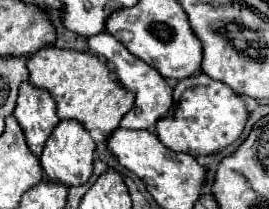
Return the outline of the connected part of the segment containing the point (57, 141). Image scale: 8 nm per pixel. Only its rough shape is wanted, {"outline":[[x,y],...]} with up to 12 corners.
{"outline":[[60,120],[40,154],[50,182],[92,176],[94,140],[78,120]]}

